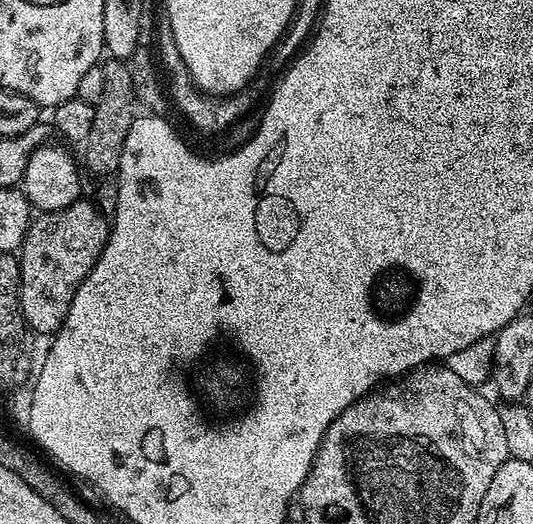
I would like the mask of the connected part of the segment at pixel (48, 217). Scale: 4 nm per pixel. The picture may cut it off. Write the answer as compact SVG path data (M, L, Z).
M87 198L75 200L70 206L62 206L62 210L41 212L29 223L28 232L18 249L20 261L20 313L33 333L41 332L45 338L51 337L62 326L66 314L70 310L70 302L74 302L74 294L78 286L90 274L90 270L98 262L102 250L108 241L110 220L103 216Z

